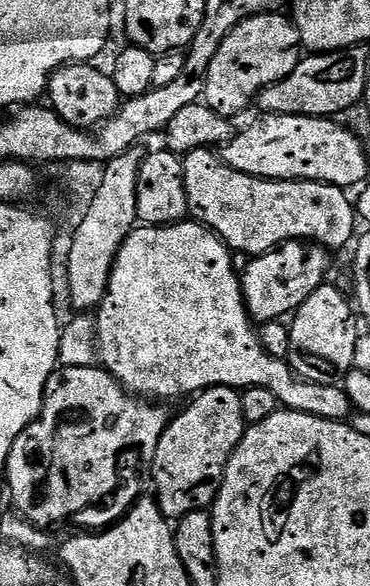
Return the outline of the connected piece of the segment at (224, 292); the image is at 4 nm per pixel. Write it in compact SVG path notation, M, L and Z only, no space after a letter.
M183 220L172 226L148 226L142 224L127 236L111 270L111 278L107 286L106 295L96 310L96 325L98 327L98 353L101 365L127 392L143 400L186 397L186 399L189 399L191 396L197 396L203 390L210 390L214 386L231 386L233 390L239 392L245 392L250 388L268 388L268 392L272 392L272 396L276 396L278 403L288 410L304 412L305 414L311 414L317 418L332 420L333 422L346 422L349 419L349 414L352 414L350 397L346 395L345 389L341 385L321 386L319 382L310 382L306 378L301 378L291 368L289 361L273 358L262 347L262 341L258 338L258 330L252 325L250 313L246 311L246 301L242 295L242 279L233 270L230 247L217 234L211 234L208 227L193 220Z

